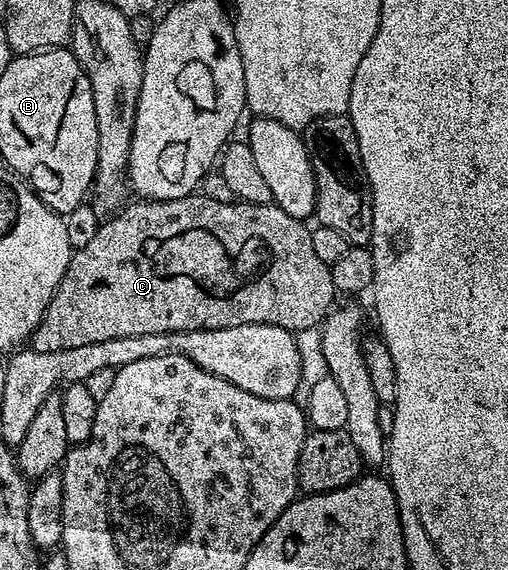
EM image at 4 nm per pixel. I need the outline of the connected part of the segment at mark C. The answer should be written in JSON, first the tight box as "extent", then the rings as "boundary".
{"extent":[28,195,336,351],"boundary":[[[191,195],[189,197],[181,197],[180,199],[168,199],[167,201],[148,201],[145,199],[135,200],[135,205],[130,205],[126,210],[115,212],[111,221],[103,220],[95,229],[92,239],[88,239],[88,243],[75,248],[70,255],[68,263],[68,271],[64,271],[64,279],[60,279],[60,283],[56,287],[56,291],[52,295],[52,299],[48,303],[48,307],[44,311],[44,315],[40,319],[38,326],[34,328],[34,334],[30,336],[28,342],[29,348],[36,351],[68,351],[72,347],[88,347],[88,343],[104,343],[104,339],[128,339],[128,335],[160,335],[161,333],[187,333],[188,331],[196,331],[197,329],[223,329],[224,327],[240,327],[248,323],[260,323],[261,325],[275,325],[276,327],[284,327],[291,331],[299,329],[318,329],[322,322],[326,319],[326,314],[331,312],[332,306],[335,304],[336,290],[332,283],[332,275],[330,274],[330,266],[324,263],[324,259],[316,256],[316,250],[312,248],[312,235],[310,234],[311,226],[306,221],[297,221],[292,219],[292,215],[288,215],[288,211],[280,211],[280,207],[273,203],[268,205],[257,205],[256,203],[248,203],[247,201],[239,201],[237,199],[226,201],[217,201],[214,197],[198,197],[199,195]]]}

